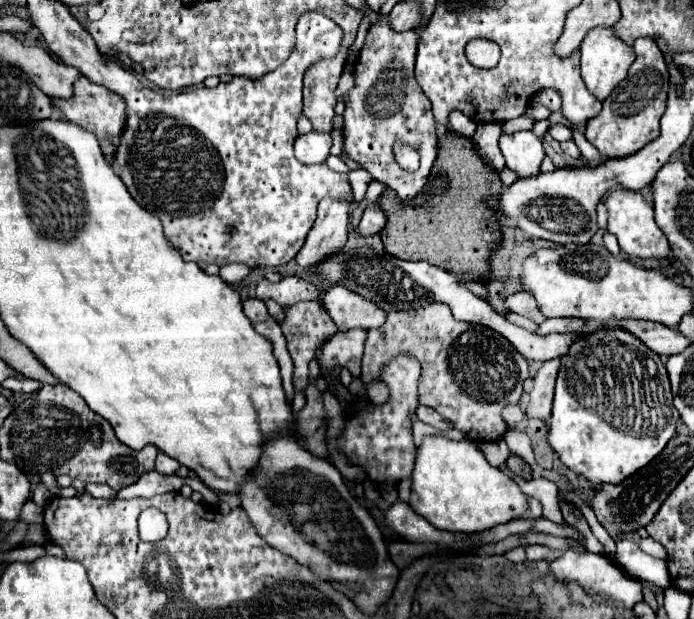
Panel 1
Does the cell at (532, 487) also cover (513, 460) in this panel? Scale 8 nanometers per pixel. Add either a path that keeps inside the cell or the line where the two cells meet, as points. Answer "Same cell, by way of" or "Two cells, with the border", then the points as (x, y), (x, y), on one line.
Two cells, with the border (513, 476), (520, 476), (523, 477), (525, 480), (530, 480), (535, 476)

